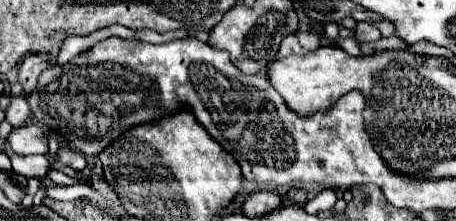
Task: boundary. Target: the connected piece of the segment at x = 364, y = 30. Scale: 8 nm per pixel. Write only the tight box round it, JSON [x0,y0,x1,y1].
[357,21,381,43]

